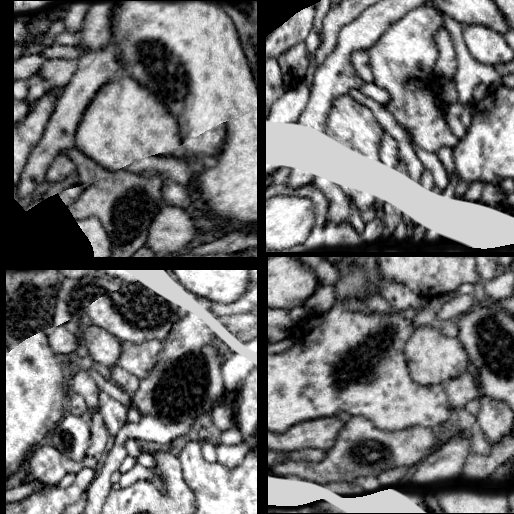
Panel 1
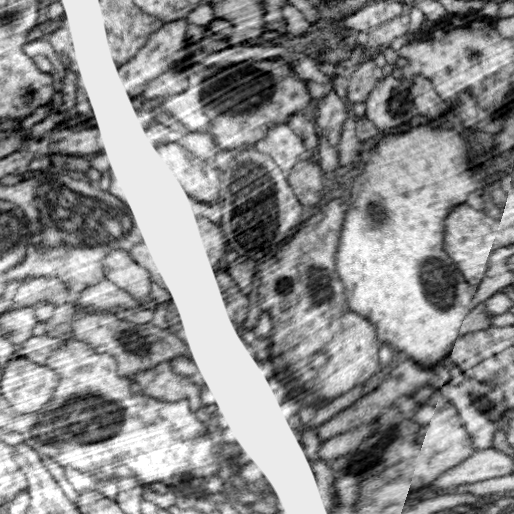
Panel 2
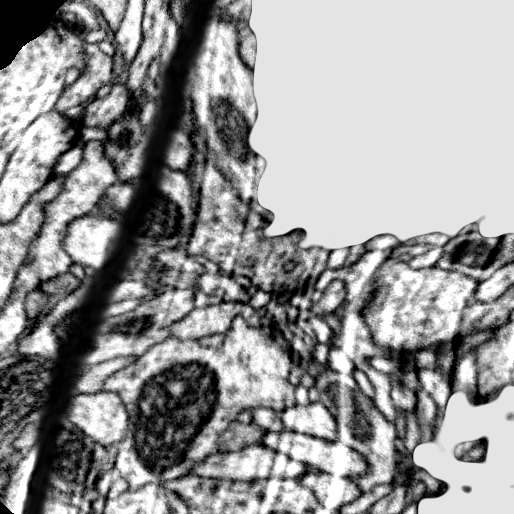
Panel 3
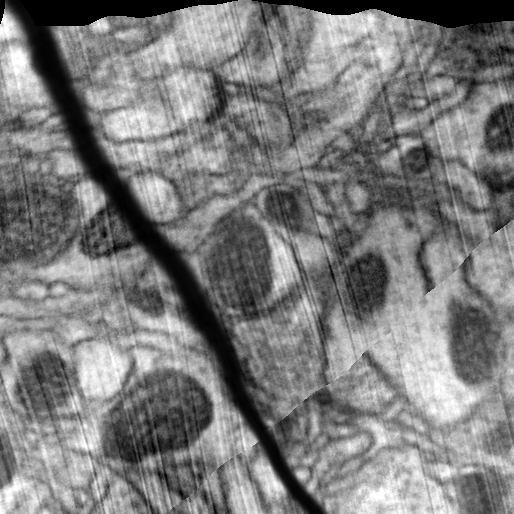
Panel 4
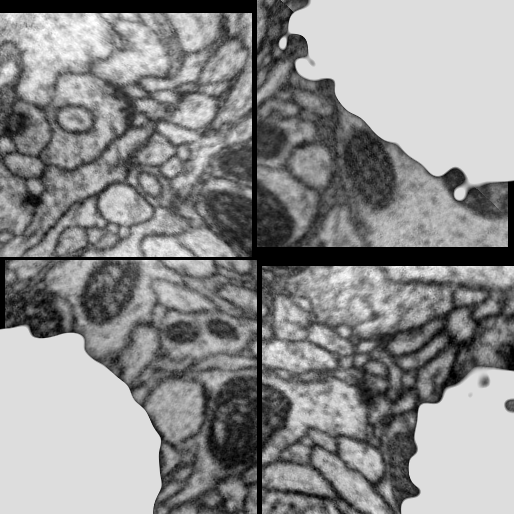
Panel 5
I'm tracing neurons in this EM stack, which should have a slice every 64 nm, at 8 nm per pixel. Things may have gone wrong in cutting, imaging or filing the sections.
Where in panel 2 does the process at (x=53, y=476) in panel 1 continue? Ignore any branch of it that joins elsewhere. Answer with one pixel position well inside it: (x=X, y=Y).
(x=425, y=97)

